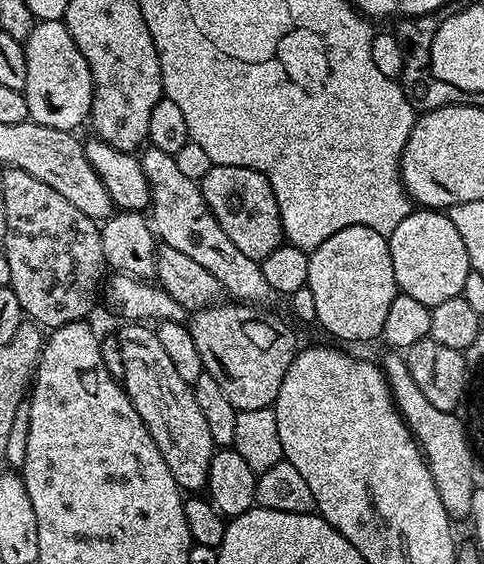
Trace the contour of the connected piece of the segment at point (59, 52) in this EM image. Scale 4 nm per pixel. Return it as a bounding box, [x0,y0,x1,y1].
[24,20,93,132]

